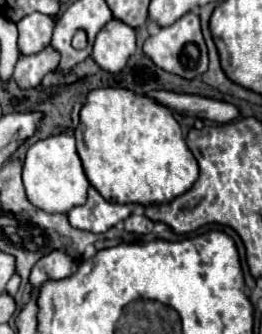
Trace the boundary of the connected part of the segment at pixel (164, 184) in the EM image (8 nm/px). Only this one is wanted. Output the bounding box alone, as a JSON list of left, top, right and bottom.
[75,87,197,207]

